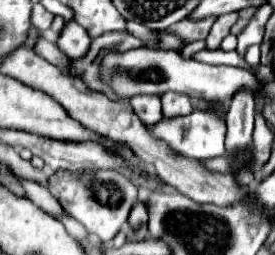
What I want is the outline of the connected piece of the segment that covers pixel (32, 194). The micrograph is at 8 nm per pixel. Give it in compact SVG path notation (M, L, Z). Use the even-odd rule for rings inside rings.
M17 178L17 180L21 182L27 198L31 198L33 204L37 204L41 210L45 210L51 216L63 214L63 208L59 206L59 202L53 198L53 194L45 186L41 186L41 184L33 182L33 180L27 180L27 178Z

